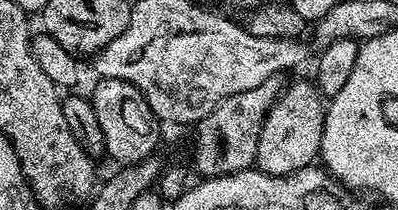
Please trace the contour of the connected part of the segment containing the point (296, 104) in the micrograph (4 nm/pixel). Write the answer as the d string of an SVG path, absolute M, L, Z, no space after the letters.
M310 79L299 80L288 88L286 85L273 102L269 114L263 117L255 155L258 171L270 176L284 176L312 167L319 160L324 111L324 97Z

